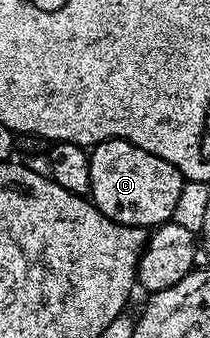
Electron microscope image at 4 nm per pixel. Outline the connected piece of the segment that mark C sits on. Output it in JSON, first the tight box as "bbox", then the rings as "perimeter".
{"bbox":[88,140,187,230],"perimeter":[[[104,140],[92,145],[88,153],[90,188],[88,195],[107,218],[132,228],[153,230],[172,221],[175,202],[187,183],[181,171],[155,154],[147,154],[126,140]]]}

